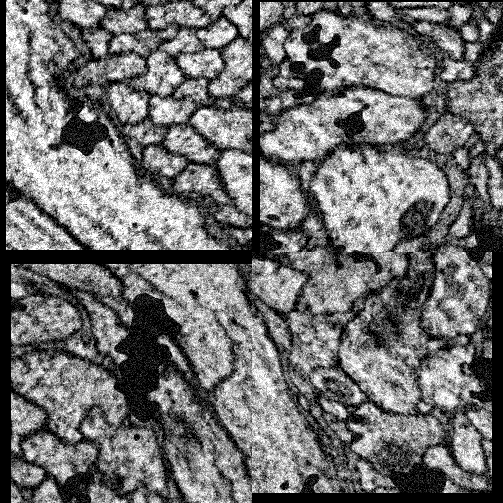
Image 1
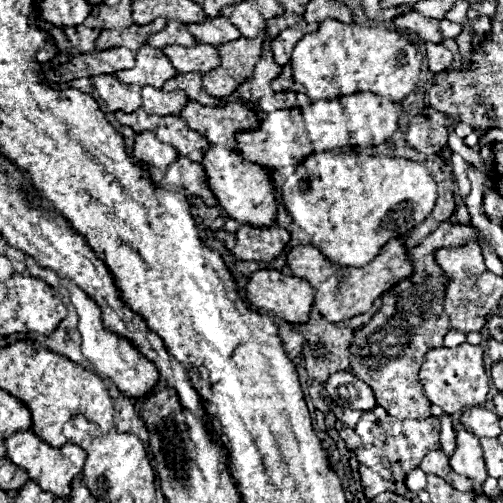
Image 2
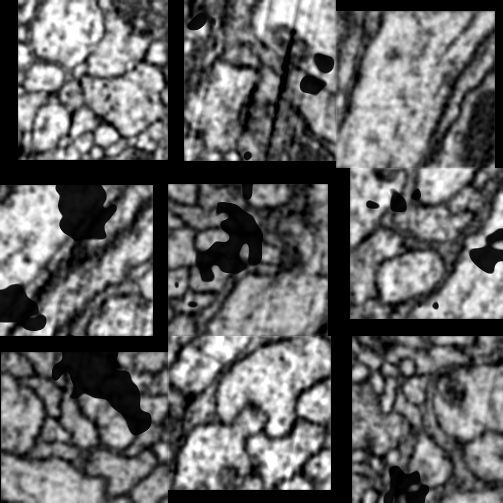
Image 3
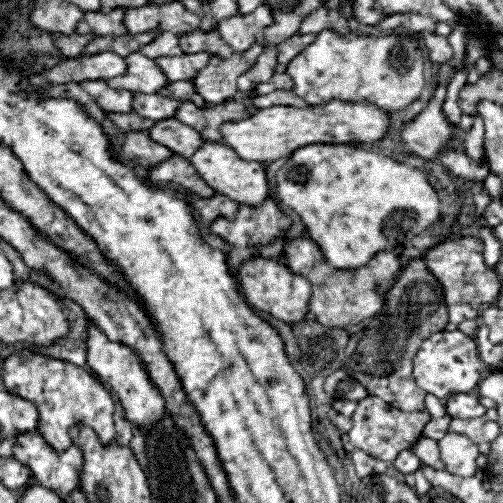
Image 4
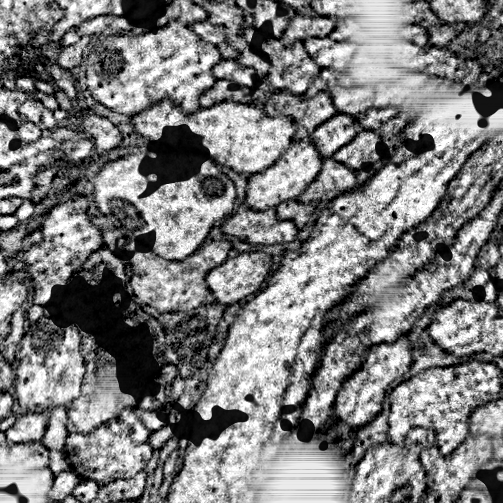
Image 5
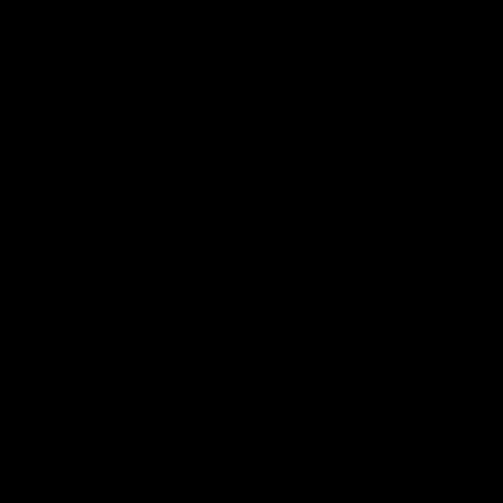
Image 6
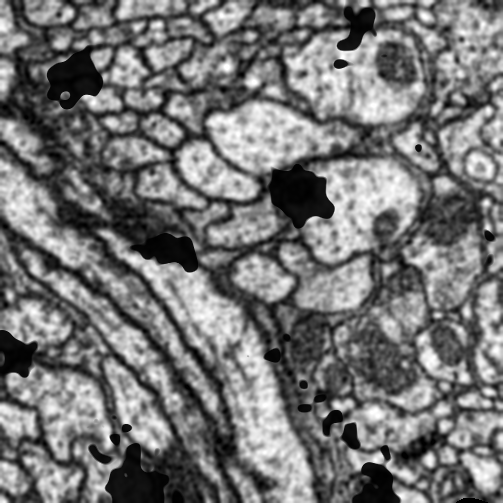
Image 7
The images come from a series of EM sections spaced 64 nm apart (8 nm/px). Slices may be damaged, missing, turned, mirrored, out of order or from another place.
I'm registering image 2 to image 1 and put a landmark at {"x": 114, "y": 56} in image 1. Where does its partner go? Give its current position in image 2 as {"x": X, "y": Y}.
{"x": 104, "y": 54}

